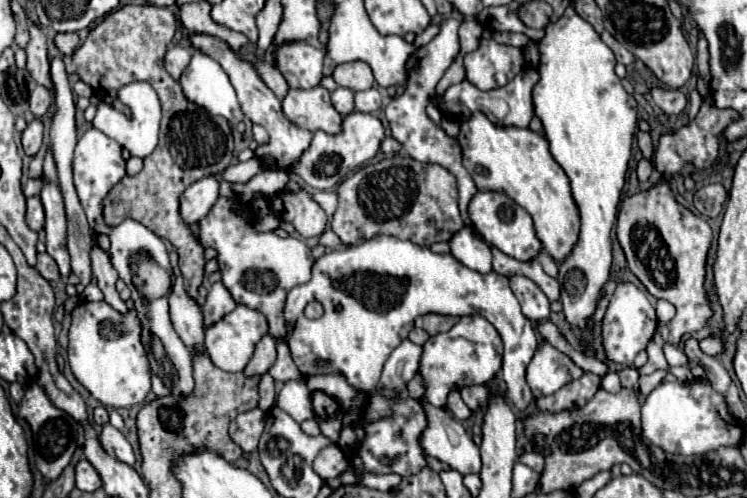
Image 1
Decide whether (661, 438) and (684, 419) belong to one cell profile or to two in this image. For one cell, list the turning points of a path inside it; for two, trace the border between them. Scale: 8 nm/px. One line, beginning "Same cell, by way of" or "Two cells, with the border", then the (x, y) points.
Same cell, by way of (672, 429)

